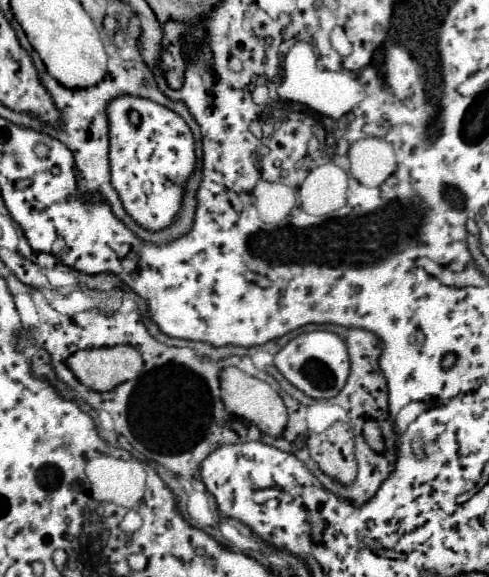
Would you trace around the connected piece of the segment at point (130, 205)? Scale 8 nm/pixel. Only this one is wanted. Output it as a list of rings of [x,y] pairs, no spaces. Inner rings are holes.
[[[131,95],[113,99],[107,107],[107,115],[109,115],[109,139],[111,139],[111,151],[109,151],[111,185],[119,193],[119,199],[123,201],[123,209],[143,229],[149,229],[149,231],[167,229],[169,225],[173,225],[173,221],[177,219],[177,213],[181,211],[181,201],[185,197],[185,185],[195,171],[197,157],[193,149],[195,141],[193,141],[191,129],[175,111],[151,99],[141,99],[141,97],[131,97]],[[131,111],[137,111],[141,115],[141,123],[137,129],[129,123]]]

